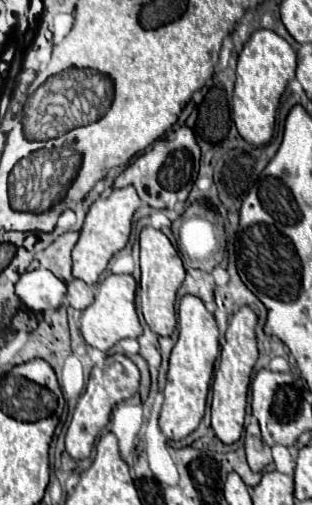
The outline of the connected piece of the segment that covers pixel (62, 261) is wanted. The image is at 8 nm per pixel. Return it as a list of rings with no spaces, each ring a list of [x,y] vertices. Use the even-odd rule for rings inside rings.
[[[67,232],[67,234],[59,236],[51,246],[47,246],[39,254],[41,266],[47,268],[49,272],[53,272],[65,284],[69,284],[73,280],[71,278],[71,250],[73,250],[77,238],[79,238],[77,232]]]

